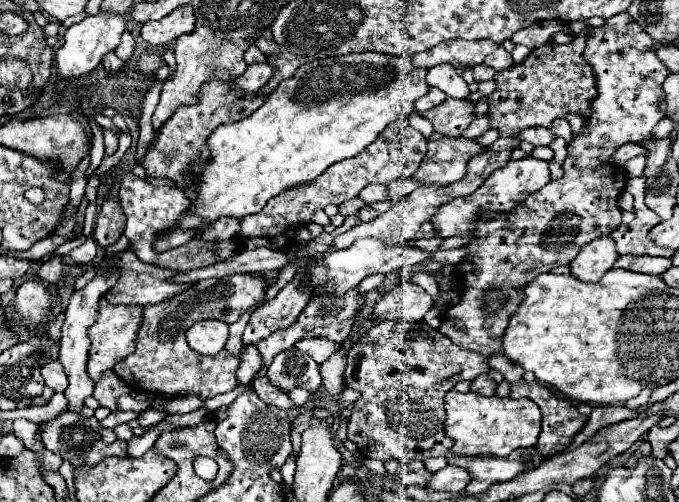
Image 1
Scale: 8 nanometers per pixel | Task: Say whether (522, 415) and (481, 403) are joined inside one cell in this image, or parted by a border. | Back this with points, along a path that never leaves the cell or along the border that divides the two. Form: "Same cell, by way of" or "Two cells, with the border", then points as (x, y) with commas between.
Same cell, by way of (517, 415)

